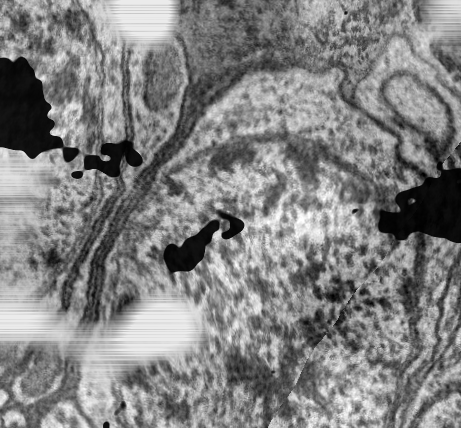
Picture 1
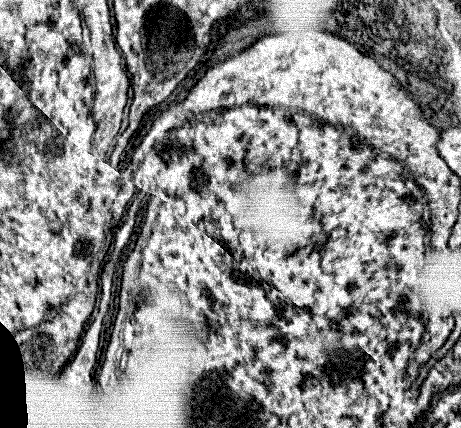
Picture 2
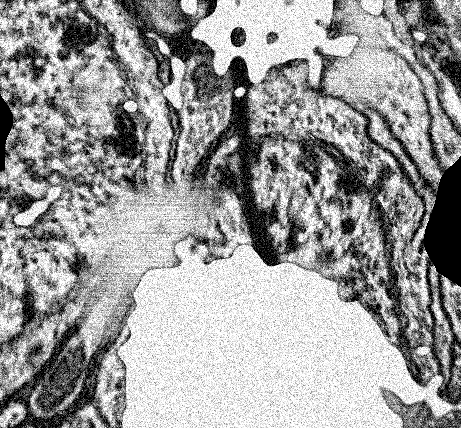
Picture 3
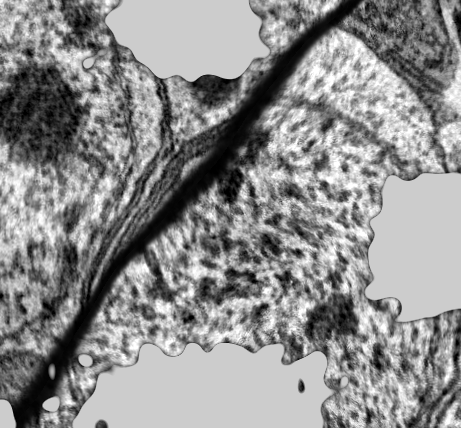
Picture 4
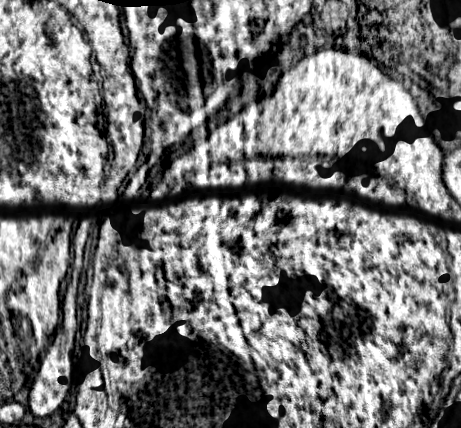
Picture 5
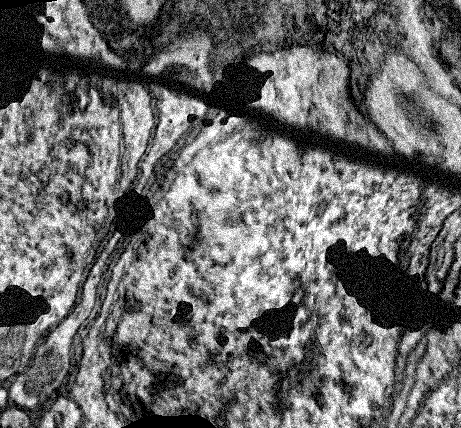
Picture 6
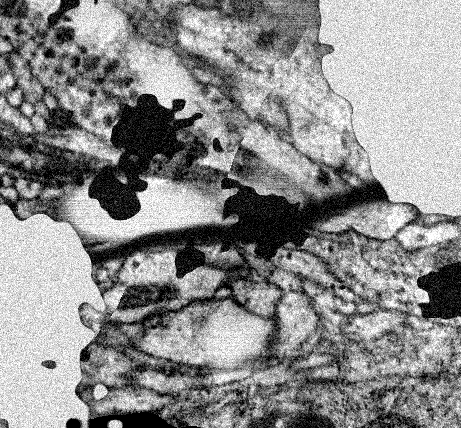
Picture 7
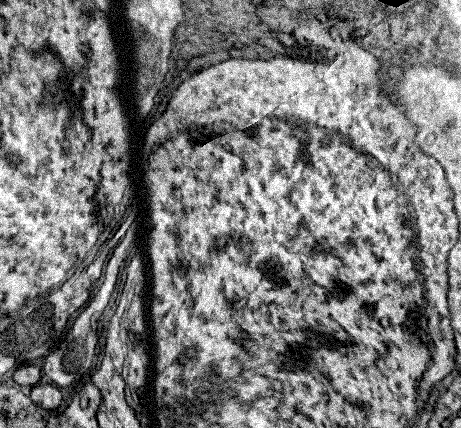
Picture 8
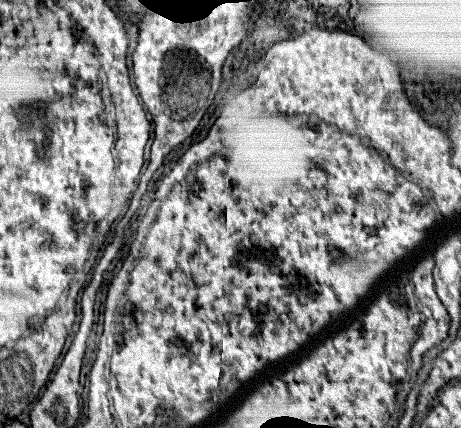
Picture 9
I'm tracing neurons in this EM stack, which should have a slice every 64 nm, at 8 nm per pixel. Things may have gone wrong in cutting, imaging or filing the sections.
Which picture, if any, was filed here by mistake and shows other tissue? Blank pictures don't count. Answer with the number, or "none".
7

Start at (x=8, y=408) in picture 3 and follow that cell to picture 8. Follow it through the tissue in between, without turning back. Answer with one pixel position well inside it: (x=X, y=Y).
(x=28, y=375)

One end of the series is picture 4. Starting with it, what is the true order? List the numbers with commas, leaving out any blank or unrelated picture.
4, 5, 2, 9, 8, 6, 1, 3

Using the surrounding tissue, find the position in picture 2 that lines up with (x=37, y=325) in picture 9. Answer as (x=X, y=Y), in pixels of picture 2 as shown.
(x=60, y=309)

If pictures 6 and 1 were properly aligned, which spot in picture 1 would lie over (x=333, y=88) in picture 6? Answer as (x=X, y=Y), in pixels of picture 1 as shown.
(x=335, y=87)

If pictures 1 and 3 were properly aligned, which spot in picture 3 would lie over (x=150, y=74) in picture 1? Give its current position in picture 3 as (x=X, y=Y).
(x=197, y=82)

